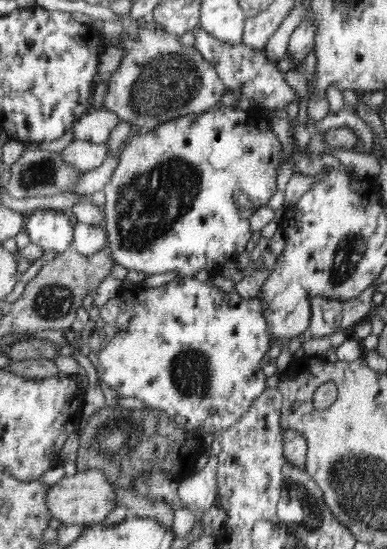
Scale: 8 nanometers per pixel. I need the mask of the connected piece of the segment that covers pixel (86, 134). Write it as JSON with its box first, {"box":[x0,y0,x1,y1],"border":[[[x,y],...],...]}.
{"box":[72,106,119,143],"border":[[[98,106],[85,113],[72,125],[73,141],[91,140],[93,143],[107,143],[109,133],[119,123],[116,113]]]}

